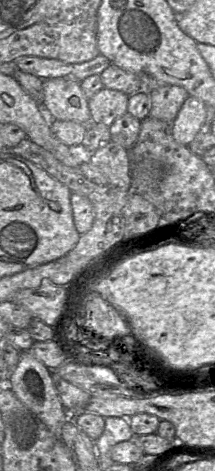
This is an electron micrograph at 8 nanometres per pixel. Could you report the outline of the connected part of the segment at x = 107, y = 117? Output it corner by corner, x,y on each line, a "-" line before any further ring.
103,88
88,99
92,123
101,123
110,126
117,118
128,113
129,95

